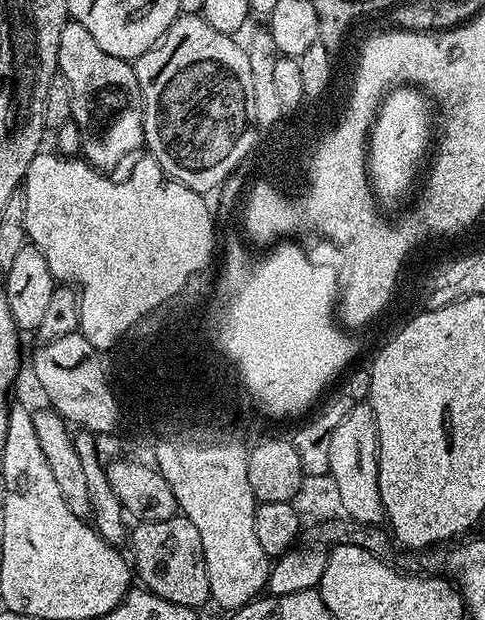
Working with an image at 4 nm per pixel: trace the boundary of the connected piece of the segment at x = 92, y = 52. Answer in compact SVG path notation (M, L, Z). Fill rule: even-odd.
M66 21L63 33L59 33L57 69L71 89L72 120L79 127L80 154L86 163L102 173L109 173L132 151L142 150L145 106L130 60L103 53L83 25Z

